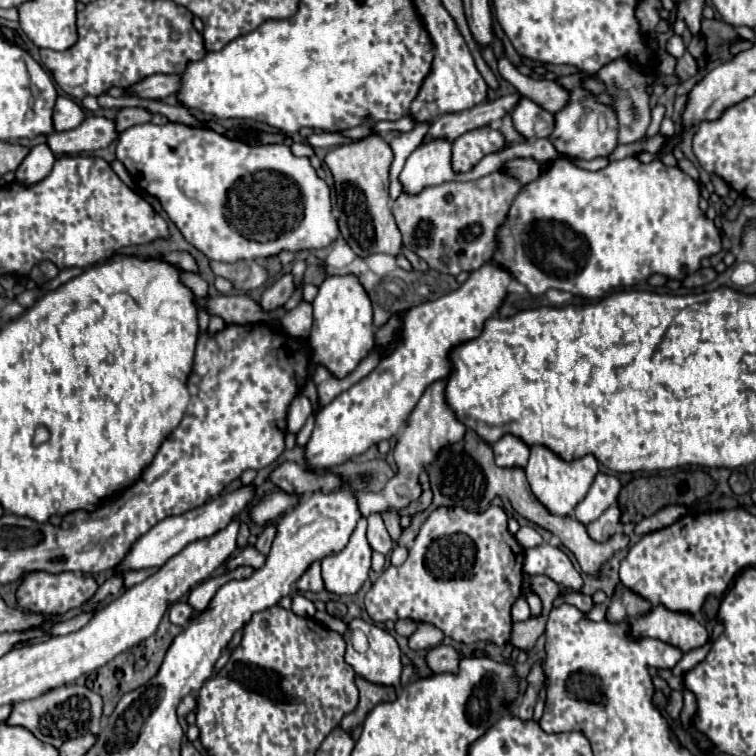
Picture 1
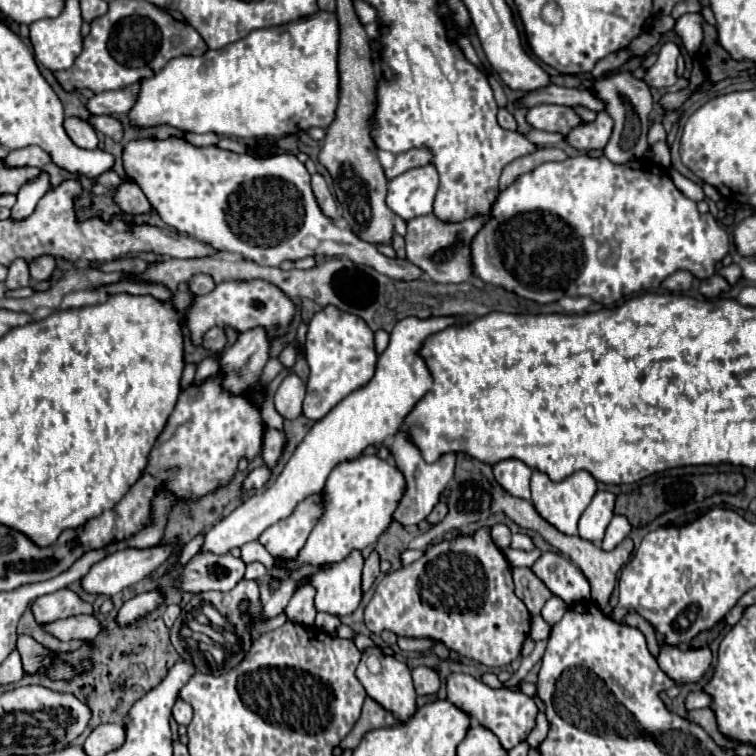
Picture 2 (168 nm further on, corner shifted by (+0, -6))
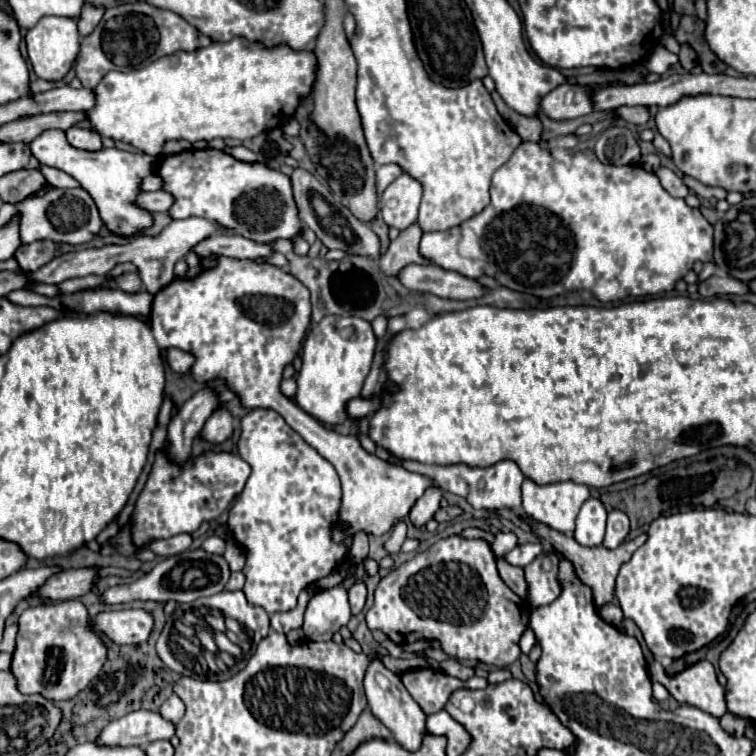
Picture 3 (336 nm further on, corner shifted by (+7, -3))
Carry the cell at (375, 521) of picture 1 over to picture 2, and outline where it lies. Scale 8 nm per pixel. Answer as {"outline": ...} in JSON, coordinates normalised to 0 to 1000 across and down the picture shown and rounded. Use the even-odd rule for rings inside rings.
{"outline":[[[492,729],[489,737],[481,742],[481,755],[479,755],[479,782],[487,782],[495,771],[495,766],[500,763],[503,758],[503,750],[500,750],[503,739],[500,739],[500,731]]]}

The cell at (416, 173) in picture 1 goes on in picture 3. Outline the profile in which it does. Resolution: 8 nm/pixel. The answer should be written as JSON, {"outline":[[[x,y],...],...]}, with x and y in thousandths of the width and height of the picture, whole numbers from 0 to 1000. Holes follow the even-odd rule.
{"outline":[[[530,230],[525,238],[520,238],[501,265],[501,278],[509,296],[536,304],[538,299],[552,294],[557,259],[557,241],[544,235],[541,230]]]}

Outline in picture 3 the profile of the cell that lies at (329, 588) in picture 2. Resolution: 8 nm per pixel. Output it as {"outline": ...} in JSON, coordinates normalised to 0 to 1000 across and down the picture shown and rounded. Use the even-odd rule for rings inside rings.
{"outline":[[[454,772],[422,780],[406,799],[401,839],[406,847],[438,847],[440,836],[456,828],[462,817],[464,804]]]}

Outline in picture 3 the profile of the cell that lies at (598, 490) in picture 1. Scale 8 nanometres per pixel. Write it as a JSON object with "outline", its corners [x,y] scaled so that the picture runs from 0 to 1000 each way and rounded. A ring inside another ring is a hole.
{"outline":[[[790,659],[774,661],[763,683],[761,714],[771,722],[792,722],[800,706],[800,685],[803,685],[803,675],[795,661]]]}

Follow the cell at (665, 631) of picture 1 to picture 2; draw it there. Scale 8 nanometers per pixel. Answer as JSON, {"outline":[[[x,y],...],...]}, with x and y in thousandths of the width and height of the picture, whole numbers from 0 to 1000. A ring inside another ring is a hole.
{"outline":[[[876,851],[873,866],[870,866],[870,880],[873,885],[894,903],[923,903],[931,890],[939,885],[942,877],[942,864],[939,858],[897,858]]]}

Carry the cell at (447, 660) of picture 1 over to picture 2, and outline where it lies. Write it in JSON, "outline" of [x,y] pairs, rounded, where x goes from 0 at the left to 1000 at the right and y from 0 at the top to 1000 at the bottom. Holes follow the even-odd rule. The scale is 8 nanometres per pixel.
{"outline":[[[598,890],[593,896],[590,914],[593,914],[593,927],[606,933],[606,938],[611,938],[614,943],[622,943],[622,951],[632,954],[632,959],[648,964],[661,978],[661,985],[669,993],[675,993],[680,985],[690,983],[709,959],[712,935],[704,922],[698,922],[688,914],[651,911],[643,903],[622,896],[622,893],[614,893],[614,890]]]}

